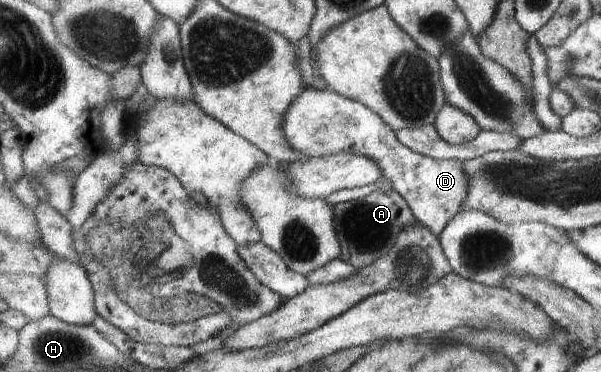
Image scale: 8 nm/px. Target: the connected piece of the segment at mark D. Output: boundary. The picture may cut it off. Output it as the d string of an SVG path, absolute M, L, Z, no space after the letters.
M306 88L288 107L283 133L291 147L304 156L318 158L348 152L375 160L385 177L393 182L393 189L411 208L410 217L425 224L438 237L468 200L471 184L464 162L457 158L436 160L409 149L371 108L332 89Z

